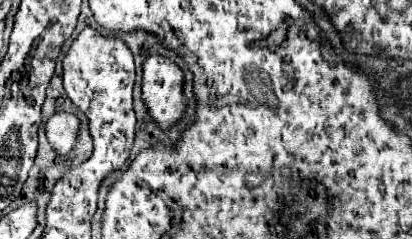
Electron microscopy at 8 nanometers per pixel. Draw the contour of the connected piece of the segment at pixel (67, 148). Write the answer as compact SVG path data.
M55 114L47 124L45 132L49 144L60 156L67 156L74 148L79 131L79 120L73 114Z

